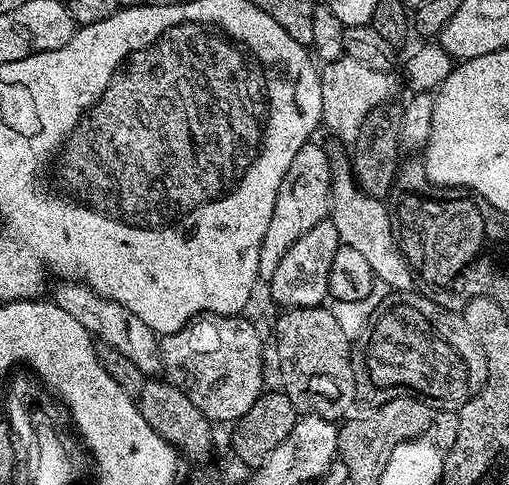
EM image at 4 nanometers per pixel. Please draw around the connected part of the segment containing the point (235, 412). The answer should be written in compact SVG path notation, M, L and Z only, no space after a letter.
M203 314L187 323L181 331L175 331L160 339L160 365L163 374L176 387L183 388L190 401L217 424L240 419L258 401L265 390L264 384L264 343L250 320L240 315Z

